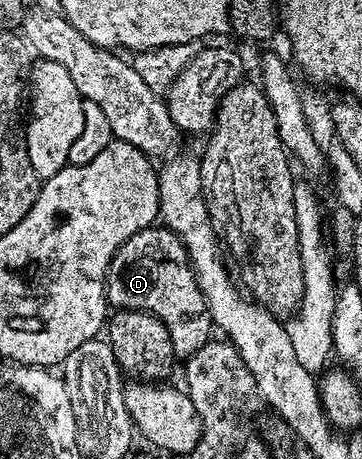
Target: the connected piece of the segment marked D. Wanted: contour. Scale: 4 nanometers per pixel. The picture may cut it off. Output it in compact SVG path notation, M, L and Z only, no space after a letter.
M153 224L117 248L104 276L104 293L109 307L116 310L145 310L158 316L170 332L177 359L186 360L213 337L212 317L188 260L188 249L163 225Z

